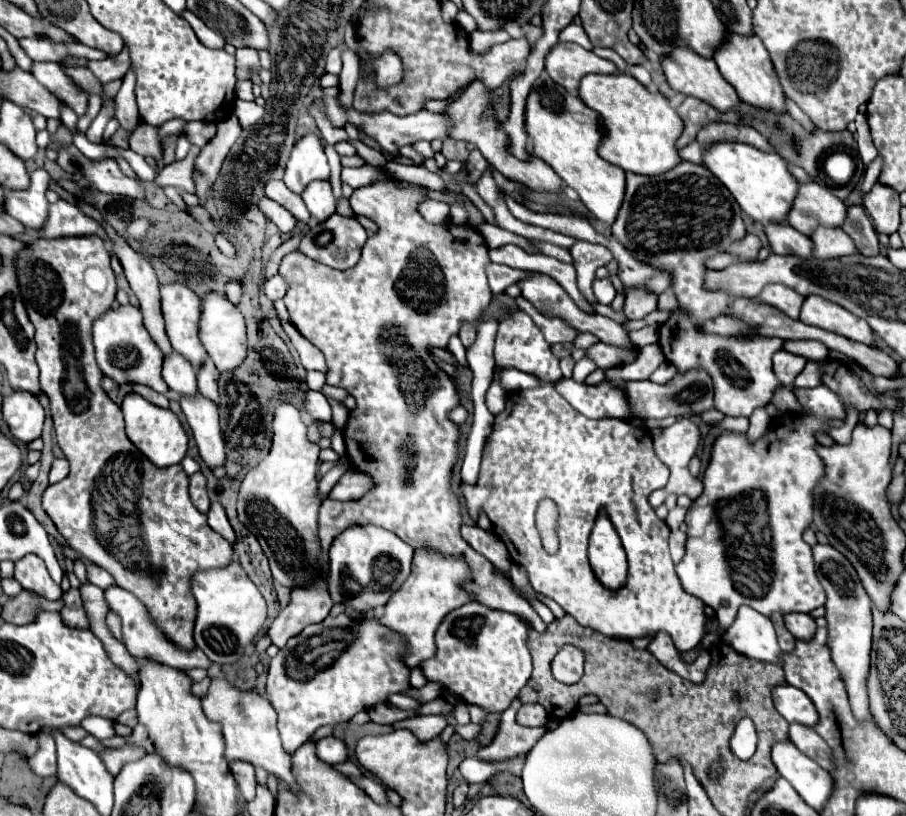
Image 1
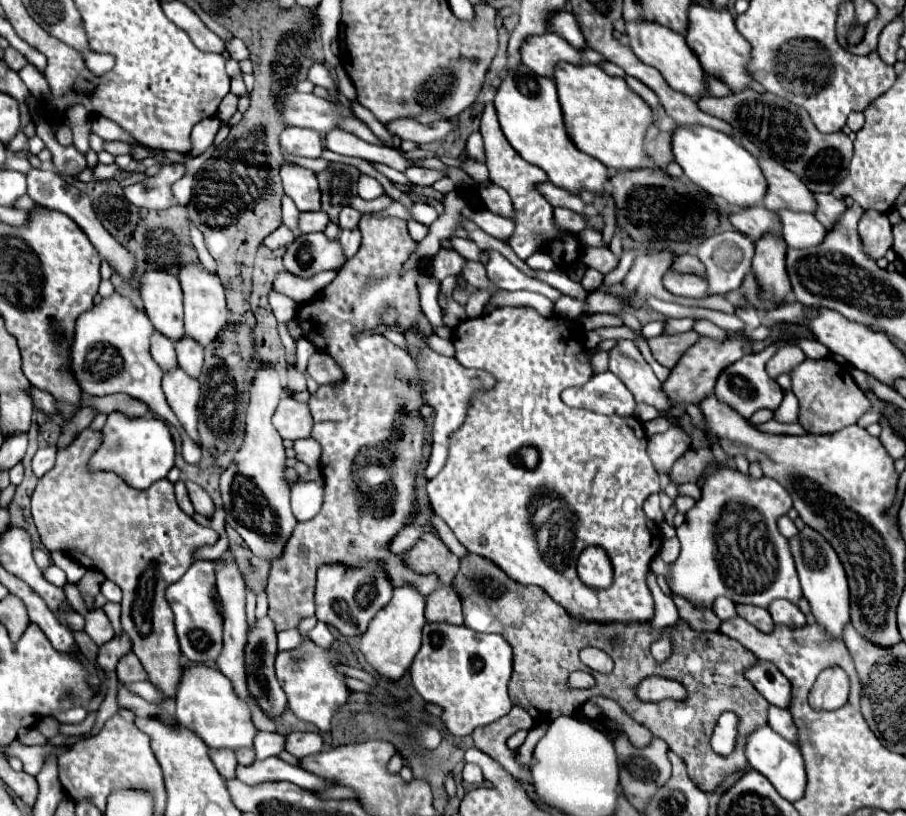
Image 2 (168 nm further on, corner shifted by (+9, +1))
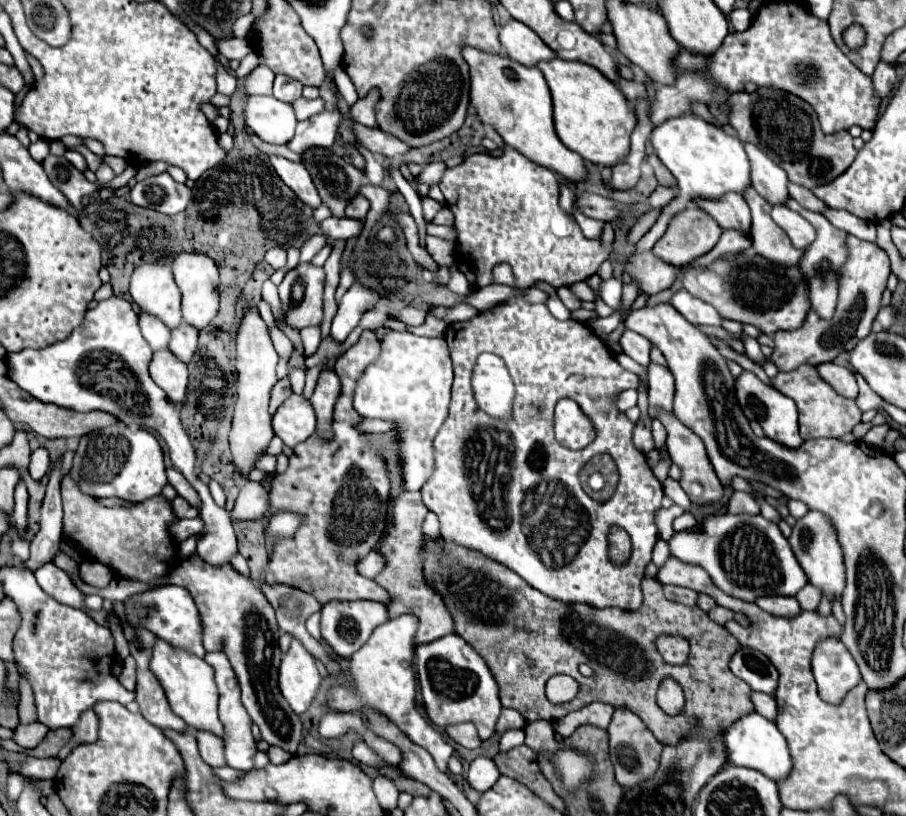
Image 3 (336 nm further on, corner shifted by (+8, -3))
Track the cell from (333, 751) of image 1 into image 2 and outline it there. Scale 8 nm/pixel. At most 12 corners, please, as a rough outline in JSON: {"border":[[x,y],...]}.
{"border":[[289,733],[285,751],[297,759],[323,749],[317,733]]}

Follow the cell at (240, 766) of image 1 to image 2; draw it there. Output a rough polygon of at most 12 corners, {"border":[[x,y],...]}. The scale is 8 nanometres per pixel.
{"border":[[209,751],[209,757],[221,777],[233,779],[237,759],[235,753]]}

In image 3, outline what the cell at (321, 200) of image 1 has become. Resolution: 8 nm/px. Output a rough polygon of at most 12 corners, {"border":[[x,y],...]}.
{"border":[[270,157],[296,197],[320,207],[320,195],[302,163]]}

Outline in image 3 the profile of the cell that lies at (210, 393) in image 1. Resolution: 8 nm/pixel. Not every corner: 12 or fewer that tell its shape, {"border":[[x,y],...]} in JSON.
{"border":[[182,323],[172,329],[170,351],[184,363],[194,359],[198,331]]}

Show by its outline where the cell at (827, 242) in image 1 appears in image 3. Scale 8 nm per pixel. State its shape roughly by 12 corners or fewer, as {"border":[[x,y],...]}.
{"border":[[774,205],[772,219],[796,249],[816,239],[812,223],[786,205]]}

